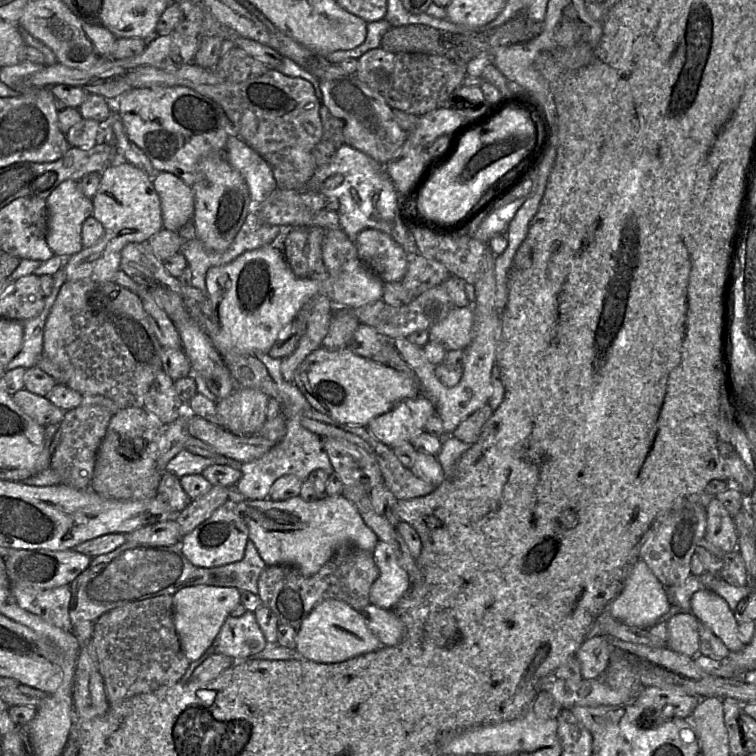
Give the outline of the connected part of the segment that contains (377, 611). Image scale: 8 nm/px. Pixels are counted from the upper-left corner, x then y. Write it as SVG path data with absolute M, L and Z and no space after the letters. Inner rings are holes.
M373 604L364 605L359 612L369 629L384 647L399 644L405 636L404 623L393 610L381 609Z

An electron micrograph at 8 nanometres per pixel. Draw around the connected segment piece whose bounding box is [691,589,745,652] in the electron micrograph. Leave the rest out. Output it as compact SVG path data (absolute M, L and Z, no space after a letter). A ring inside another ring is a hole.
M702 589L691 599L691 613L717 636L729 651L743 650L738 637L738 623L727 602L715 592Z

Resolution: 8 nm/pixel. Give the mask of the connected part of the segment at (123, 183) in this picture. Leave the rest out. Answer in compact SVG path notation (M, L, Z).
M124 161L116 166L105 168L100 174L97 191L92 198L92 216L104 227L104 235L93 246L82 248L71 255L64 265L66 280L92 280L96 282L114 282L115 275L120 271L122 249L129 243L148 243L149 239L163 229L163 219L159 196L152 179L140 168Z

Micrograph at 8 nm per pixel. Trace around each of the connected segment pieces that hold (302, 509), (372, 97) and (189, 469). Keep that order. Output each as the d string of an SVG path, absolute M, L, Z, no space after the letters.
M325 495L315 501L306 501L300 496L282 501L246 499L234 504L234 511L246 523L249 539L256 546L265 564L291 565L305 576L315 575L342 547L352 545L372 553L379 541L376 533L363 520L357 507L342 495Z
M356 74L319 81L322 106L343 122L345 144L365 153L381 165L386 165L393 159L406 141L407 134L396 122L384 96L362 82Z
M184 448L169 461L166 471L181 478L189 474L201 474L203 470L214 464L228 464L228 466L238 468L239 463L241 462L222 456L217 459L206 458L193 454Z

